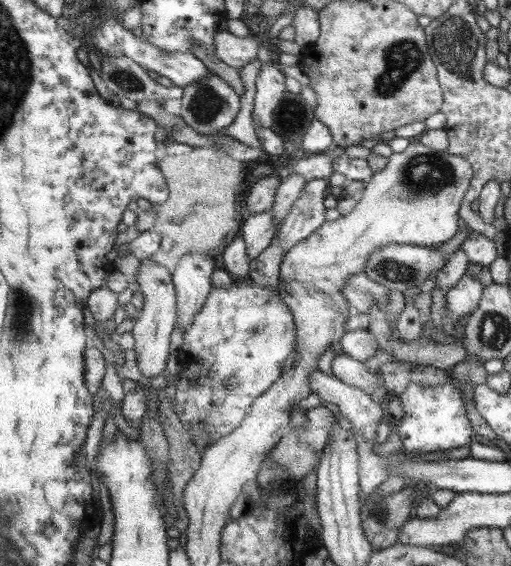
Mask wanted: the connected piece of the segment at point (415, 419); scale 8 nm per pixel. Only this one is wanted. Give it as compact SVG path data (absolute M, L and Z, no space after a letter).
M450 381L437 386L422 387L410 382L401 394L395 394L399 403L403 403L405 415L396 426L407 453L437 452L461 448L471 442L473 428L467 418L467 410L461 398L461 390Z

